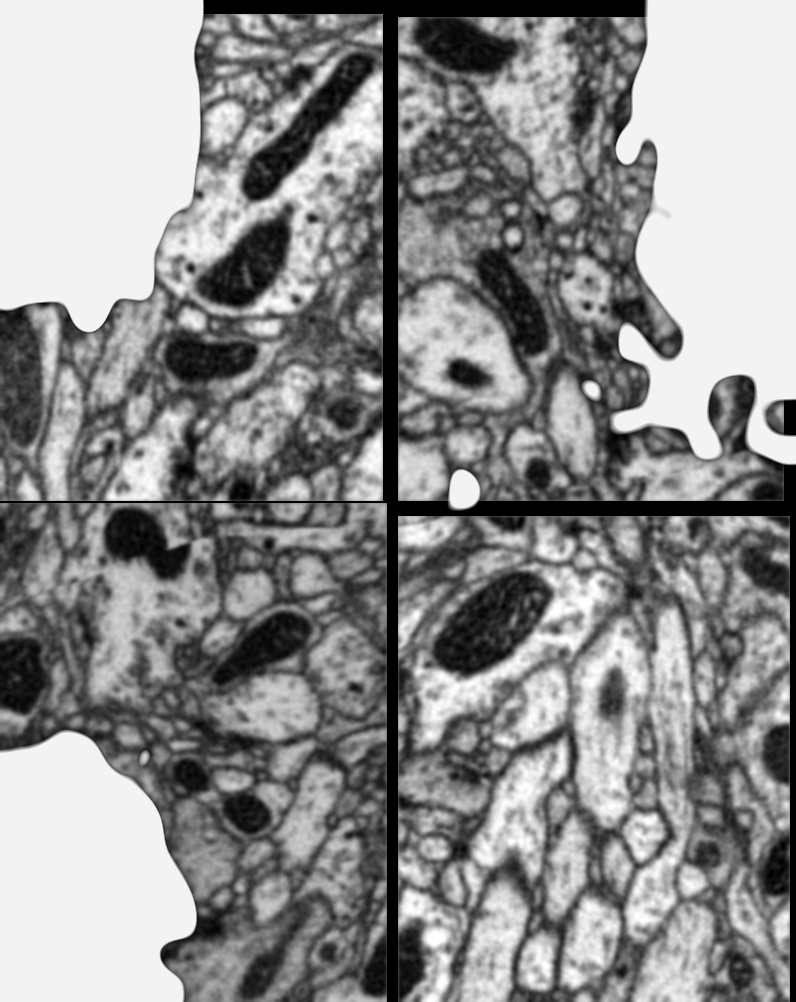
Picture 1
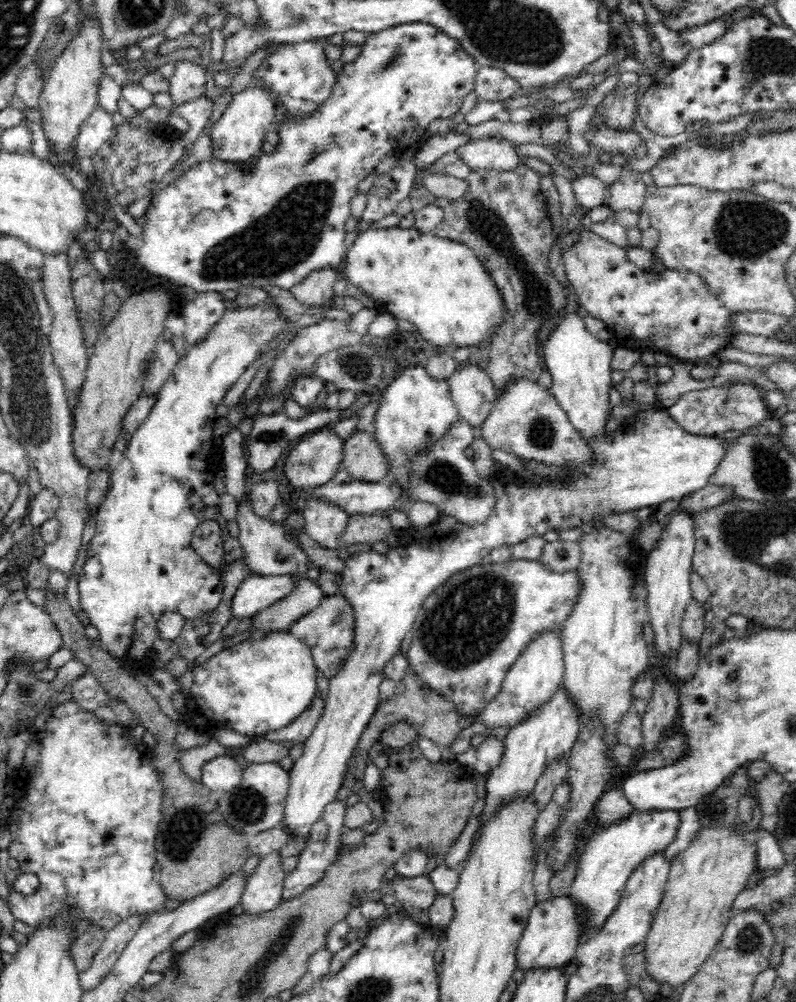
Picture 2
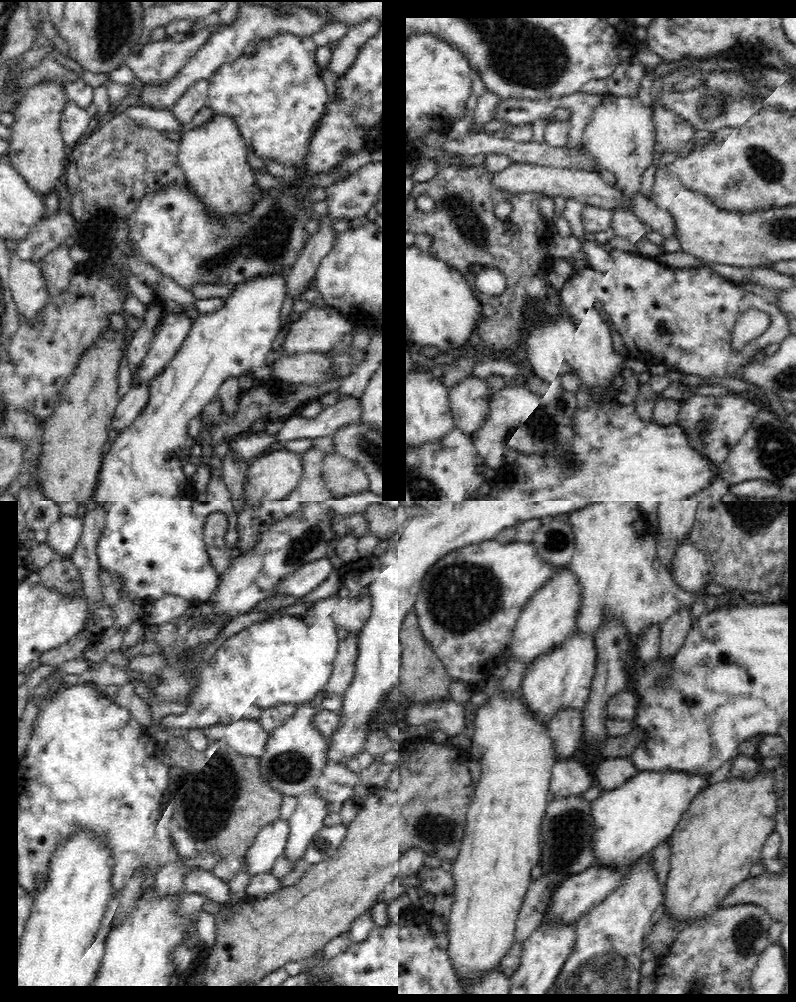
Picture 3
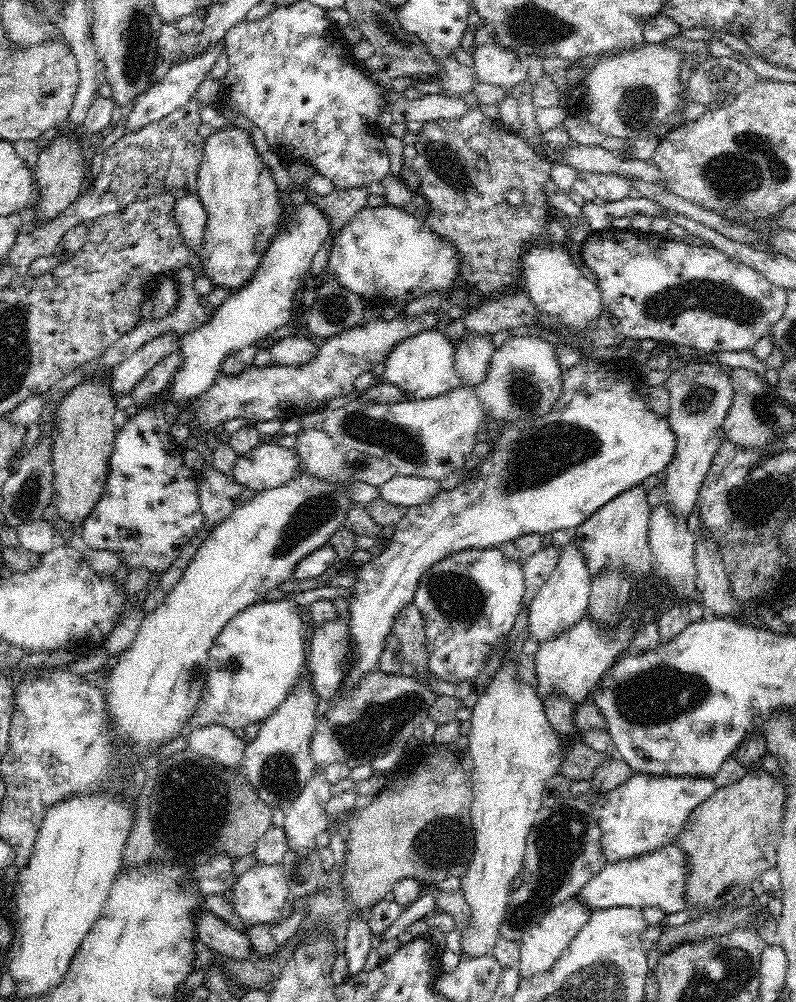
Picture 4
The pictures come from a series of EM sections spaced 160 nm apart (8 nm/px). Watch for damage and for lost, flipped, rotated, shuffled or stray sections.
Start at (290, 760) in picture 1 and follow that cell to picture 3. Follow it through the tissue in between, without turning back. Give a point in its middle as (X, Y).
(342, 675)

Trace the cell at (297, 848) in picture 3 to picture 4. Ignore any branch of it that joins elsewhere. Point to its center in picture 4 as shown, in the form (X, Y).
(307, 816)

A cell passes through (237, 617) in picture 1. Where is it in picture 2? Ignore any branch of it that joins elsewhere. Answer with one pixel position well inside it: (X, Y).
(266, 552)

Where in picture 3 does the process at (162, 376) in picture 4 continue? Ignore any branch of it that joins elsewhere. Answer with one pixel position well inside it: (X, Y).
(128, 410)

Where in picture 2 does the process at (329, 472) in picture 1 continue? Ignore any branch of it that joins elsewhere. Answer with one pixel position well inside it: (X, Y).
(362, 457)

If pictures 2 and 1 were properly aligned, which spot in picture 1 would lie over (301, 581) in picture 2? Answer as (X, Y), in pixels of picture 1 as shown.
(290, 614)

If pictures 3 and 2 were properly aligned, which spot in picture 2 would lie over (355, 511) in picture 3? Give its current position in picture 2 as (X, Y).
(346, 517)

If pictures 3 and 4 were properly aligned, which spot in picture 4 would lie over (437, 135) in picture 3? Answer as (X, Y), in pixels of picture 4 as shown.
(431, 103)

